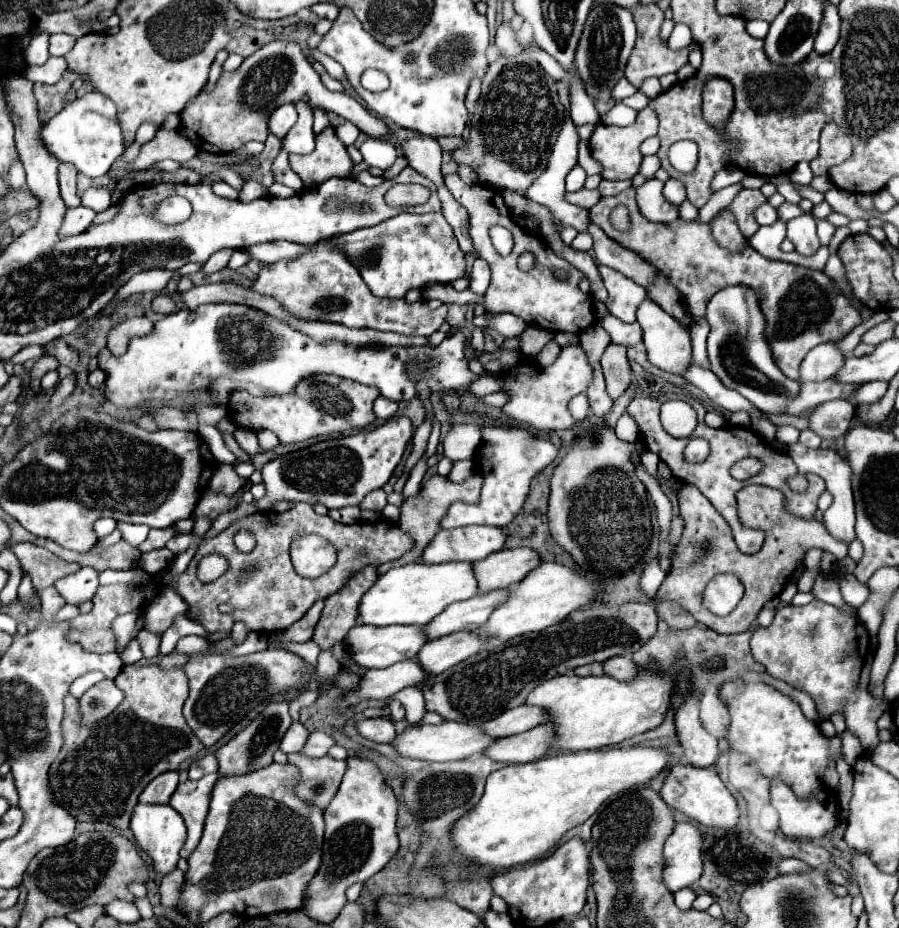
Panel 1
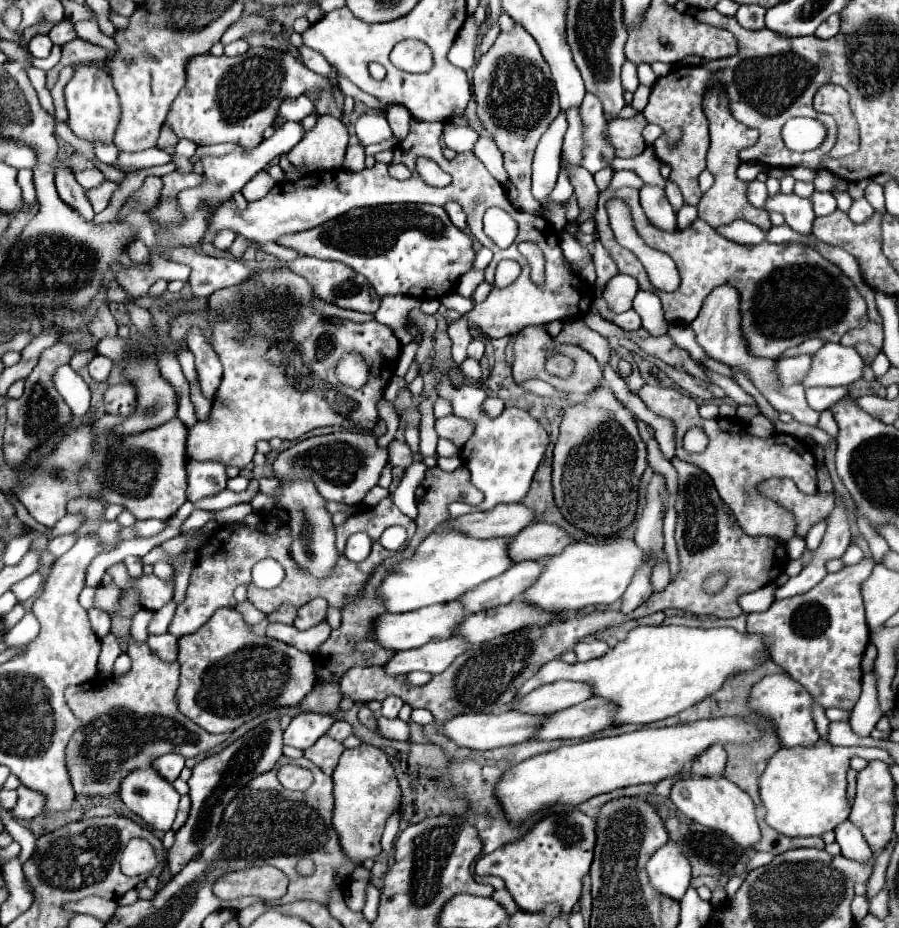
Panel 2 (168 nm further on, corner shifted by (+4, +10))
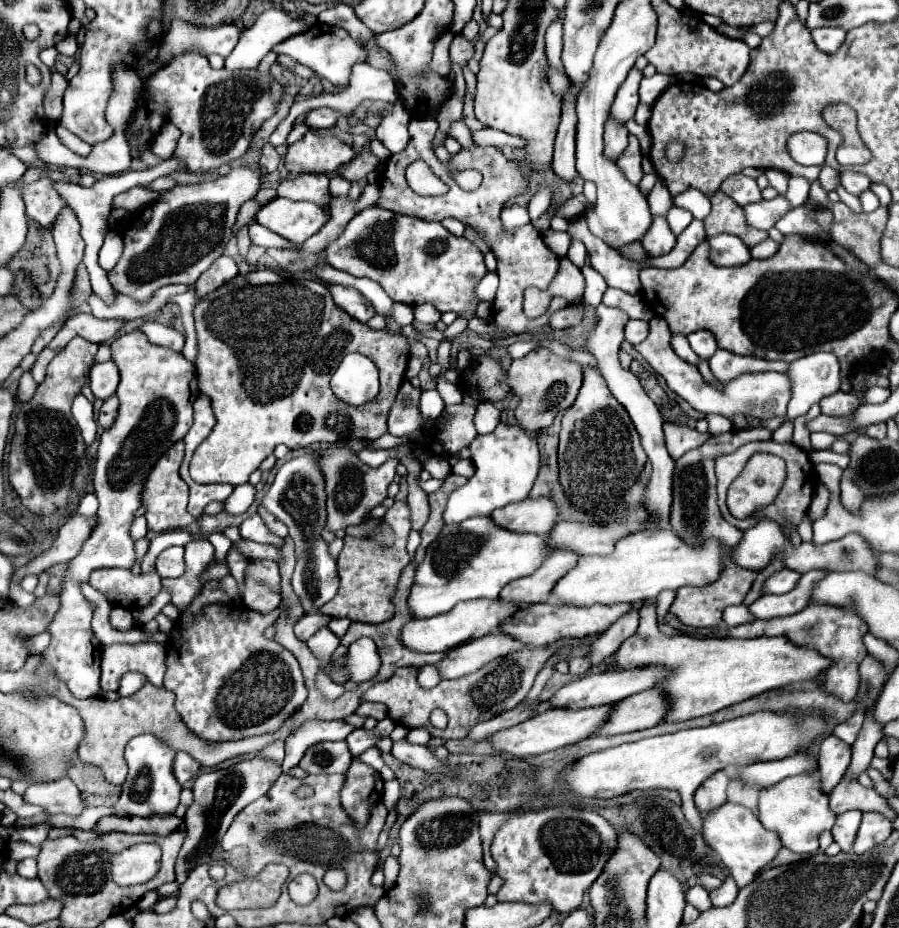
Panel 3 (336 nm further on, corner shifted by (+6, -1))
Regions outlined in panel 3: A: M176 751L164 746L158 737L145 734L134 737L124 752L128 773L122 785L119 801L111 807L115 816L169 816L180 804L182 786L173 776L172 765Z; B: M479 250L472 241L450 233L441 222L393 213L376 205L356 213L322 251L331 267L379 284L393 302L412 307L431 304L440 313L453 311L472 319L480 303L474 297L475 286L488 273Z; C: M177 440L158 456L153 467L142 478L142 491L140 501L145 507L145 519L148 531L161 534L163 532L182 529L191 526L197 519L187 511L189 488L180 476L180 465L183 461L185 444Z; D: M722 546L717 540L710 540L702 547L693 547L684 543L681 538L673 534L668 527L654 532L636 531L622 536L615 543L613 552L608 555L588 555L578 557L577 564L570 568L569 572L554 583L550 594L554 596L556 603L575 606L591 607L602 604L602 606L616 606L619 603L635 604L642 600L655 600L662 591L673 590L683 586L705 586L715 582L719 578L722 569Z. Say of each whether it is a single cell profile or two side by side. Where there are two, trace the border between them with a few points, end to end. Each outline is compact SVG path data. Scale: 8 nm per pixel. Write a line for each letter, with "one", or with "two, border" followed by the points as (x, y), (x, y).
A: one
B: one
C: one
D: one

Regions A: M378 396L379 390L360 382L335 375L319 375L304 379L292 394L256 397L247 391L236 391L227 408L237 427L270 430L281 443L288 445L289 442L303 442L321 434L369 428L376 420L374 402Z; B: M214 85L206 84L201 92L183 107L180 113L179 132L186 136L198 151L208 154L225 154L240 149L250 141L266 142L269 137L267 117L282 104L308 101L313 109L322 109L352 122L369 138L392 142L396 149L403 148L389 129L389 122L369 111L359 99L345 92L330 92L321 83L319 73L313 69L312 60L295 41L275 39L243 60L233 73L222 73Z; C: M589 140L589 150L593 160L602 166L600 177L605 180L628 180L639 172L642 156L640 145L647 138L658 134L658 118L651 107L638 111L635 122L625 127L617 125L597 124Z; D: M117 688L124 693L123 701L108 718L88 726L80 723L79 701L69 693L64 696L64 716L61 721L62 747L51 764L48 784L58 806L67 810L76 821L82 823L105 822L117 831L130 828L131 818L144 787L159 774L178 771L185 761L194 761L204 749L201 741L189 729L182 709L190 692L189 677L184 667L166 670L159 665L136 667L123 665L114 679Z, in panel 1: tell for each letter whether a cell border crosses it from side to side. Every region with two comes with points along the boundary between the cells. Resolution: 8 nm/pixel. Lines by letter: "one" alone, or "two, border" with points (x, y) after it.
A: one
B: one
C: one
D: one

